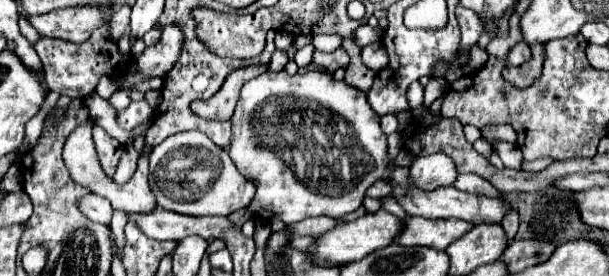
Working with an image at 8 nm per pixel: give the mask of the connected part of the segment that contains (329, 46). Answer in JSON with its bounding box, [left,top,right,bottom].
[311,34,341,52]

